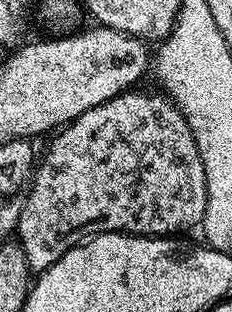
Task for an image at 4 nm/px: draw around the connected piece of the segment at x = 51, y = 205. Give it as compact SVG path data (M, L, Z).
M127 91L119 97L108 99L100 103L100 107L92 107L84 111L84 115L77 117L57 134L58 138L50 145L46 158L37 162L32 173L32 180L24 193L20 219L18 220L18 232L16 240L22 246L24 255L31 271L41 271L52 267L70 249L75 249L83 241L96 237L100 233L133 233L136 237L173 237L186 235L190 228L201 226L202 216L206 210L208 199L208 187L204 175L204 163L200 159L200 151L196 147L196 139L192 135L192 127L188 127L186 116L179 111L177 105L169 97L158 93L138 93L139 91Z

